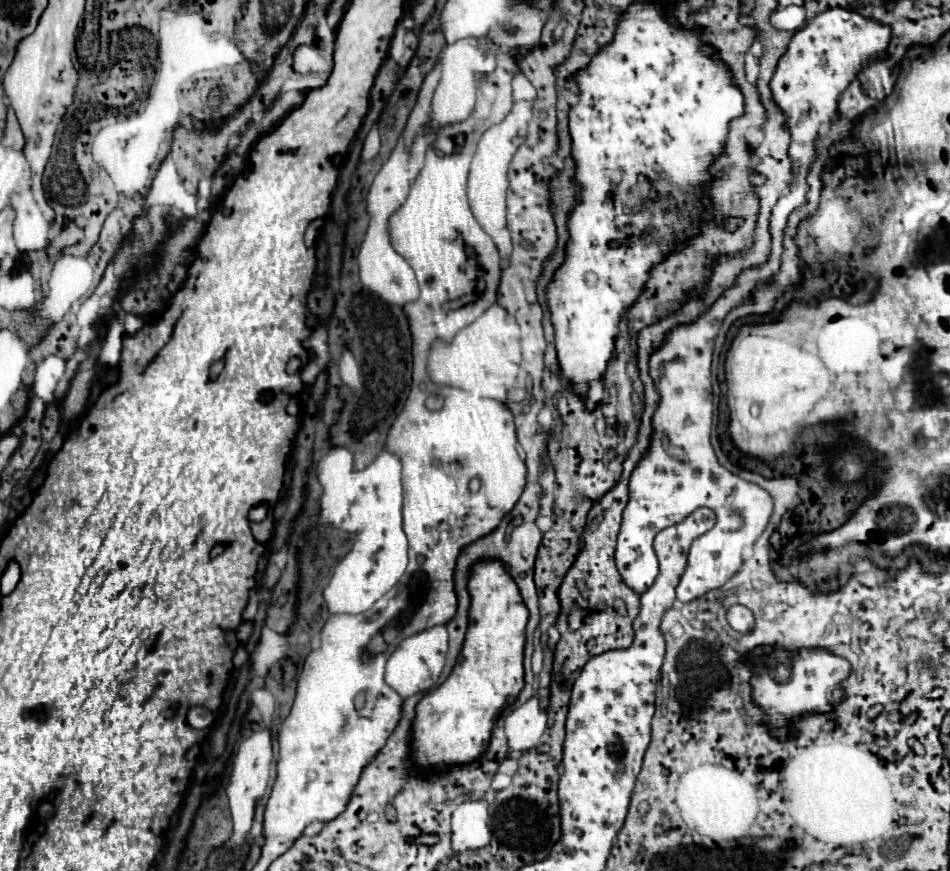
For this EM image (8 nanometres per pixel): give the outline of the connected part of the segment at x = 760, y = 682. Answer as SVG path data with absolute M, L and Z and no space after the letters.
M799 650L799 656L795 658L793 664L793 672L791 672L791 682L787 682L787 672L779 670L775 672L779 684L775 682L769 674L767 668L763 666L755 666L755 676L751 680L753 684L753 698L763 706L765 714L767 714L767 722L769 728L779 736L779 738L787 738L787 722L793 716L805 714L805 712L829 712L831 710L831 702L829 702L829 692L831 688L835 688L837 682L841 682L843 678L847 678L849 674L849 662L843 660L841 656L833 656L825 650Z

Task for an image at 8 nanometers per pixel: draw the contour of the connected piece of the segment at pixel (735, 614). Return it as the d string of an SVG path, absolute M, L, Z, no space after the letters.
M745 606L730 609L730 614L726 614L729 626L739 630L739 632L750 632L755 624L752 612Z

